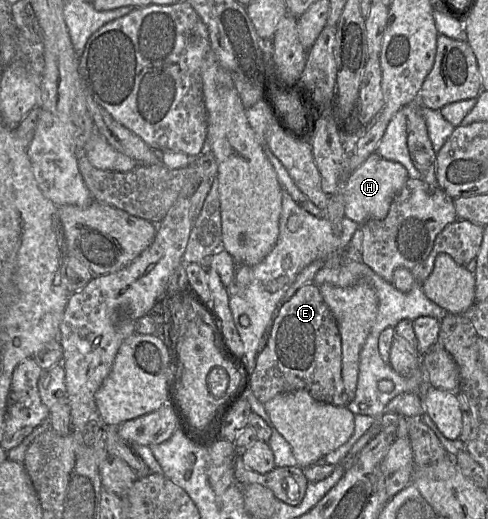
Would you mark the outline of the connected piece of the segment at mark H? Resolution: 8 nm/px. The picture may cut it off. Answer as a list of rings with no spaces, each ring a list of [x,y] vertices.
[[[326,25],[308,51],[306,64],[300,82],[310,117],[310,142],[314,159],[321,175],[321,187],[327,195],[341,192],[345,202],[345,217],[359,225],[370,220],[384,219],[391,203],[409,178],[407,170],[397,162],[371,154],[351,174],[347,173],[348,150],[335,107],[337,64],[335,60],[336,26]]]

